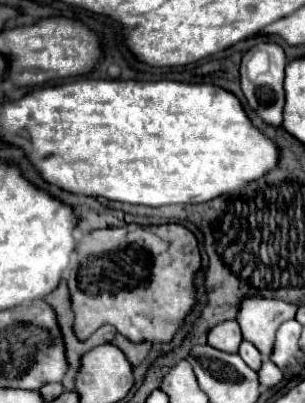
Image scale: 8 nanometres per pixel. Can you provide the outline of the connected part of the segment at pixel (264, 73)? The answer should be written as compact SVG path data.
M278 43L254 45L243 55L240 64L242 91L244 91L250 107L256 109L258 115L270 125L280 125L282 123L284 67L286 67L286 53L284 53L284 49Z

